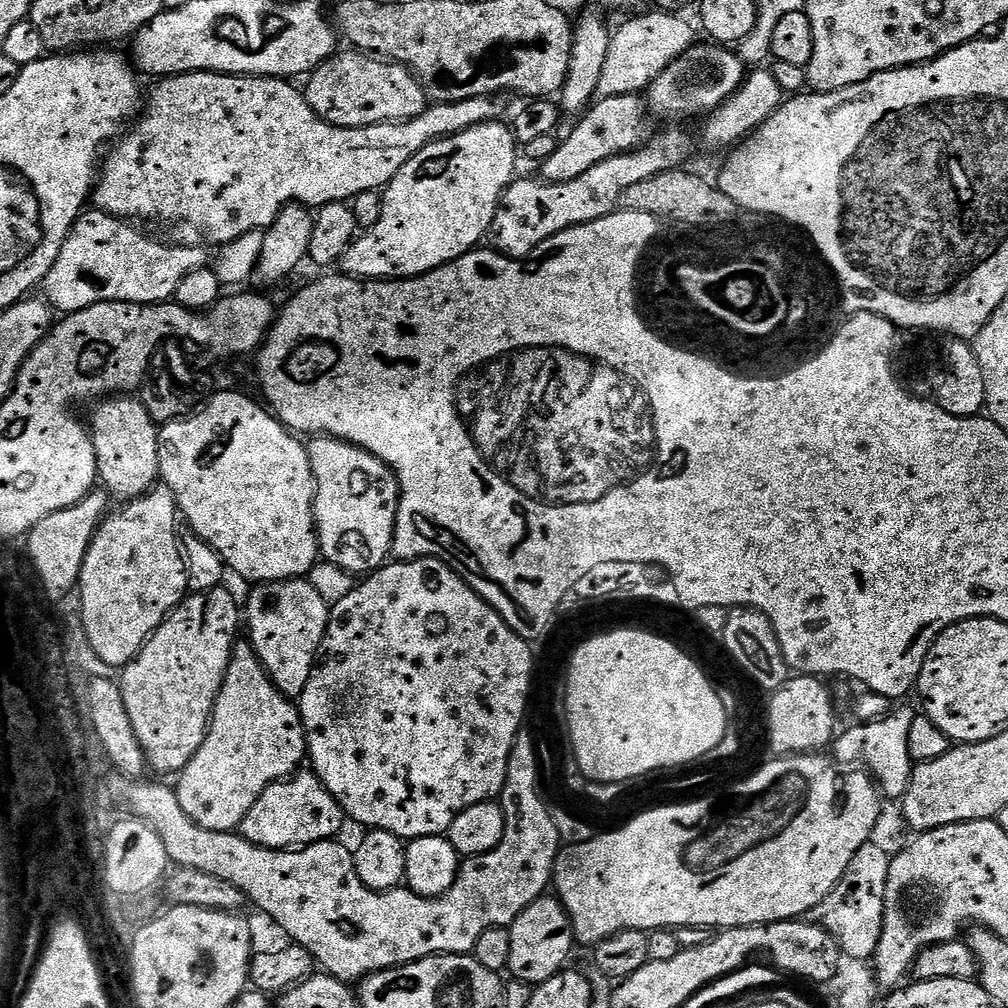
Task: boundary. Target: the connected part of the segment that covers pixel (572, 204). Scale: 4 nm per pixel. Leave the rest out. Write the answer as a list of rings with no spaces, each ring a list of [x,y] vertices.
[[[664,132],[661,136],[653,135],[643,146],[635,152],[624,152],[614,158],[606,158],[606,162],[598,162],[598,166],[590,166],[586,174],[578,174],[570,182],[558,182],[549,184],[543,178],[536,180],[513,179],[508,189],[502,194],[500,205],[496,211],[496,217],[492,223],[490,233],[491,247],[499,252],[501,256],[509,256],[511,260],[527,260],[532,251],[539,244],[570,230],[574,226],[582,226],[586,222],[594,222],[598,218],[608,216],[617,211],[622,190],[635,186],[638,182],[646,182],[646,178],[654,178],[659,172],[669,172],[672,168],[681,167],[688,156],[688,140],[680,132]]]

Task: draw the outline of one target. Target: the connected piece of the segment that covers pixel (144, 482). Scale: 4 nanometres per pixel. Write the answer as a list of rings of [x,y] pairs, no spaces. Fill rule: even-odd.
[[[108,398],[95,405],[96,413],[90,420],[90,435],[96,451],[96,471],[98,480],[113,497],[120,502],[131,502],[152,491],[158,480],[160,463],[158,462],[158,425],[143,404],[136,398]]]

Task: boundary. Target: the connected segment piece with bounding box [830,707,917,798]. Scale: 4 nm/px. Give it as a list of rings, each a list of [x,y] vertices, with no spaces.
[[[899,708],[895,709],[894,714],[889,714],[883,719],[868,723],[853,723],[853,728],[848,728],[845,732],[843,729],[835,737],[834,743],[830,748],[831,755],[841,765],[843,765],[842,763],[852,764],[848,766],[863,766],[867,769],[874,777],[877,785],[882,789],[885,797],[903,797],[904,791],[908,789],[908,783],[912,777],[914,767],[914,762],[910,758],[910,750],[908,749],[908,739],[910,738],[910,726],[913,724],[917,713],[913,709]]]

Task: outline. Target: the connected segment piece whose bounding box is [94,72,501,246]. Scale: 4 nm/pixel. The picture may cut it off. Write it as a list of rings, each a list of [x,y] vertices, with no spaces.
[[[189,72],[186,76],[169,76],[157,84],[160,85],[150,92],[138,119],[107,153],[94,185],[95,207],[129,222],[181,220],[197,228],[215,246],[234,242],[242,234],[267,230],[283,208],[295,204],[319,210],[326,204],[351,202],[363,192],[380,192],[427,144],[501,115],[496,105],[499,103],[491,96],[483,96],[457,104],[433,103],[422,114],[395,124],[339,128],[327,124],[308,105],[307,95],[284,78]]]

